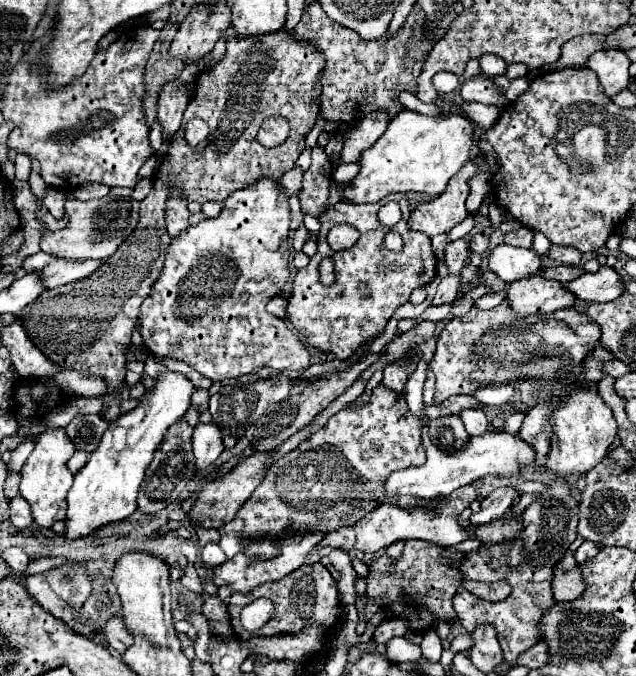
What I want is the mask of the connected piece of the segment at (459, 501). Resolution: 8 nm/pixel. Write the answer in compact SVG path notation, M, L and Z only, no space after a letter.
M465 486L465 488L459 488L455 490L449 498L445 498L443 502L437 502L433 504L431 510L425 510L423 506L415 508L415 510L407 510L407 508L399 508L399 506L381 506L373 512L369 512L365 518L361 518L357 524L353 526L343 526L335 532L329 532L325 534L321 546L331 546L331 548L339 548L339 550L357 550L357 552L363 552L363 554L377 554L379 550L387 548L389 544L393 542L399 542L399 540L413 540L413 538L419 538L419 540L427 540L427 542L433 542L433 544L439 544L439 546L453 546L453 544L459 544L463 540L469 540L471 534L465 532L459 524L457 524L457 516L475 500L475 488L471 486Z

